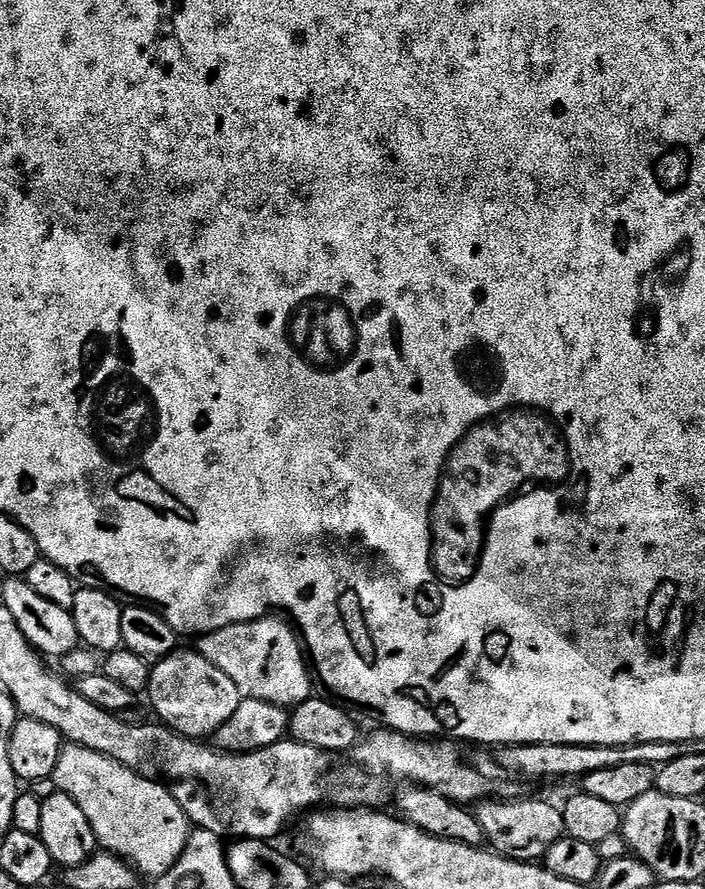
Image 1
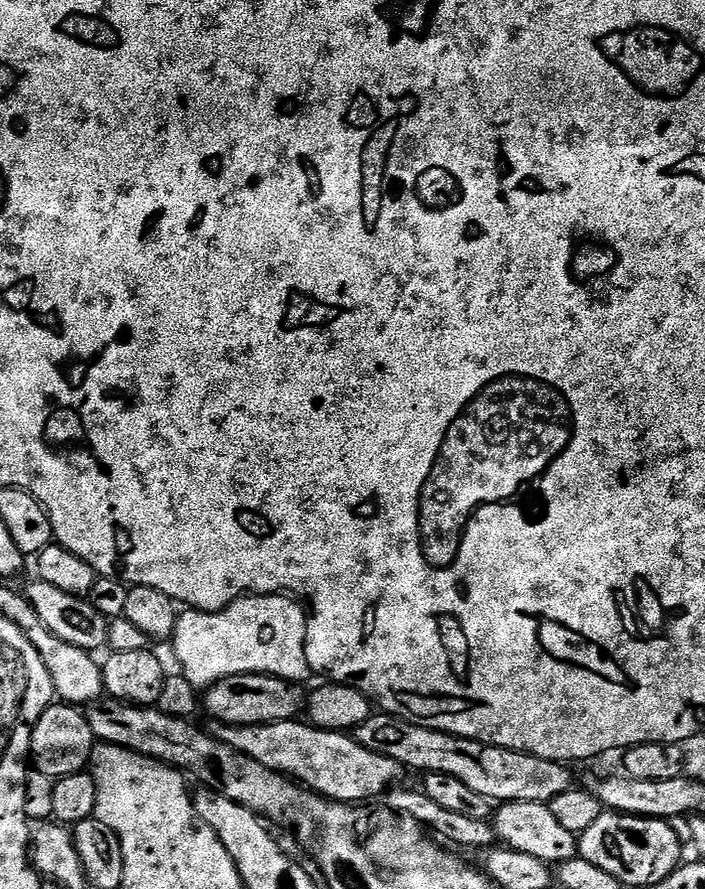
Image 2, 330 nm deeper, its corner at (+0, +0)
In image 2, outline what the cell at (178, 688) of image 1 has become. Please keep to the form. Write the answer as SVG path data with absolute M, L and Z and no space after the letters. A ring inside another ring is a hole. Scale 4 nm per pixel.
M261 672L227 676L203 693L202 708L213 716L213 721L221 724L269 724L295 720L306 704L306 692L300 688L303 687L299 683L264 676Z

